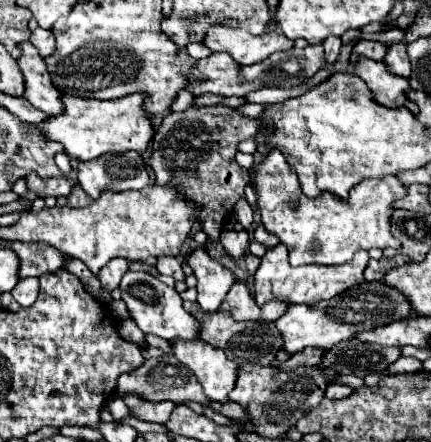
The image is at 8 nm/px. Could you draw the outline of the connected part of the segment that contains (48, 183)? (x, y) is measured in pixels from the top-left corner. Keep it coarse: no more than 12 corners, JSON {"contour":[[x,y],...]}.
{"contour":[[26,176],[26,186],[38,198],[68,196],[74,182],[66,178]]}

